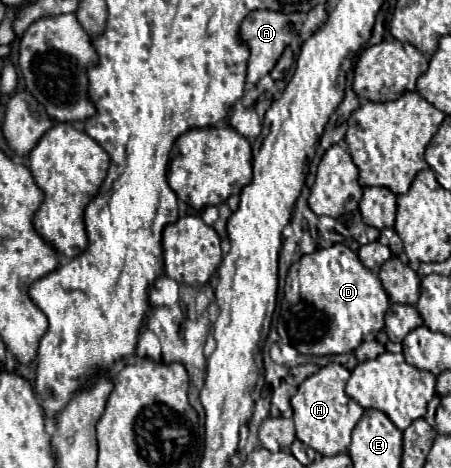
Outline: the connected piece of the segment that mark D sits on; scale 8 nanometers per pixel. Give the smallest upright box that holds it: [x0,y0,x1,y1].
[278,244,390,356]

